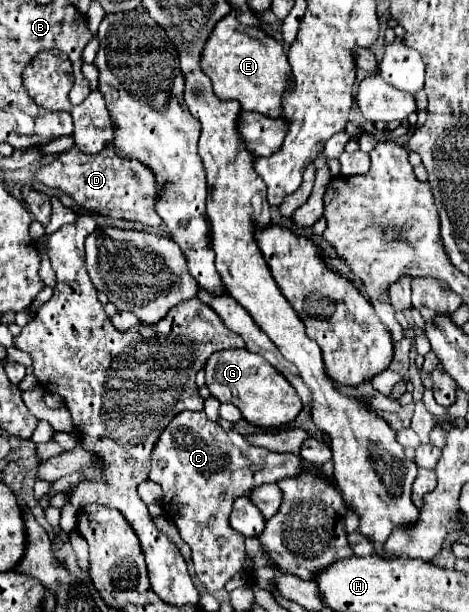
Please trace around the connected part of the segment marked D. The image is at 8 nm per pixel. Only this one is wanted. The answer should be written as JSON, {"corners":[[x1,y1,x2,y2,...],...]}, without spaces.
{"corners":[[72,146,70,150,58,154,52,162,42,164,34,172,36,182,56,188,68,194,76,206,84,208,90,214,108,216,114,220,140,222,144,226,160,228,162,218,156,214,156,176,154,172,140,164,138,160,118,158,112,146,102,148,98,154,84,154,80,148]]}

